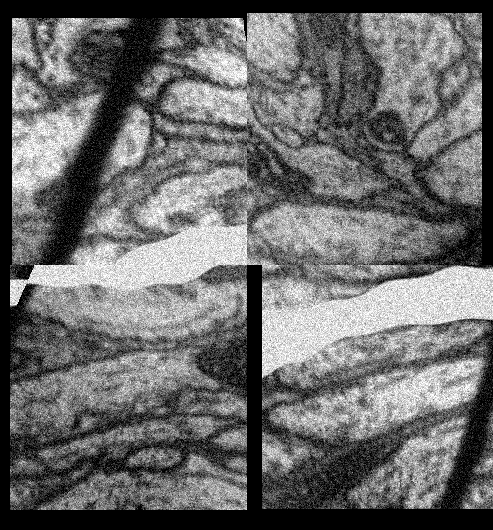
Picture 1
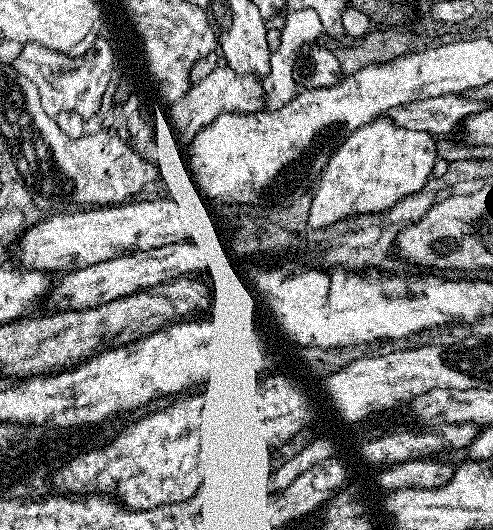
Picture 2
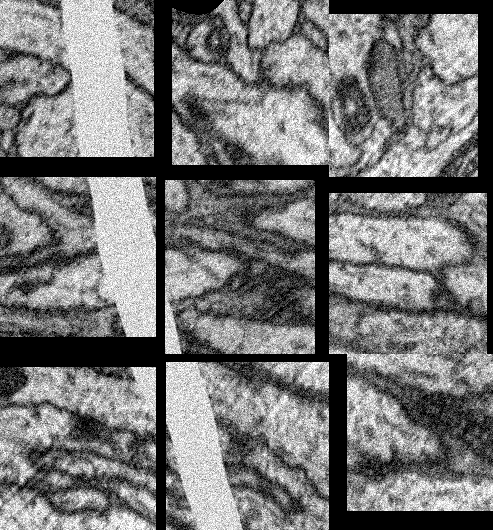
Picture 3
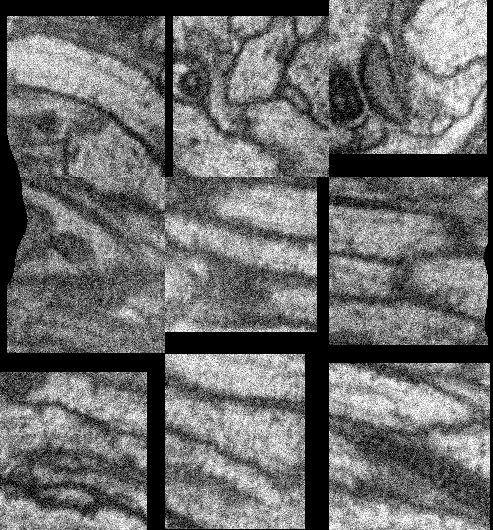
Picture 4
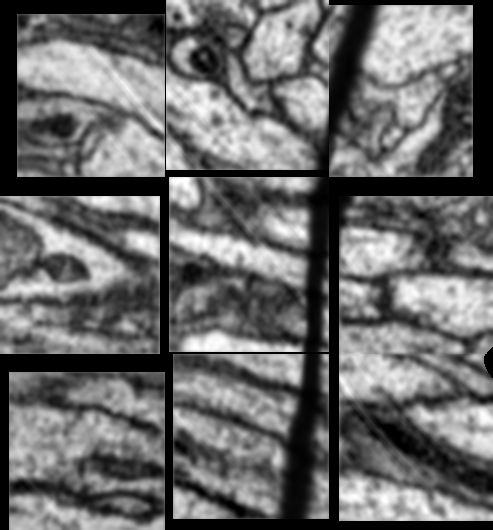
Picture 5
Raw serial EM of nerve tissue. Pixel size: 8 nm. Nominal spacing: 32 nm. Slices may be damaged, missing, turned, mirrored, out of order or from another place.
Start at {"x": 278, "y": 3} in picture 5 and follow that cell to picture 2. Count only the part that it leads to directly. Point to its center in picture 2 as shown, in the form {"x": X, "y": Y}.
{"x": 267, "y": 1}

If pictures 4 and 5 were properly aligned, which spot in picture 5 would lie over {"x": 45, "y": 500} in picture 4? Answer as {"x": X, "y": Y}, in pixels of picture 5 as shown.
{"x": 98, "y": 509}

